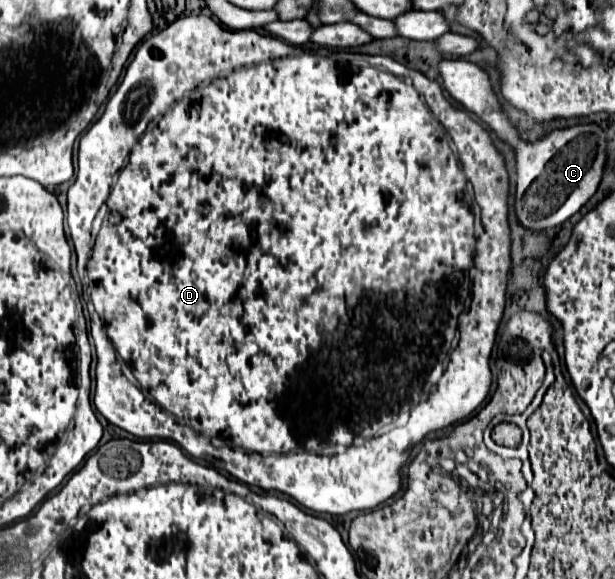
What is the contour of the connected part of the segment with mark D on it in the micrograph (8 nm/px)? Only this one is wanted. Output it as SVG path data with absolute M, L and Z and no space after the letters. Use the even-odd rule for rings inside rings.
M185 16L185 18L179 18L179 20L175 20L175 22L173 22L173 24L171 24L171 26L167 26L167 28L165 28L165 30L161 30L161 32L157 32L157 34L153 34L153 36L151 36L151 38L147 38L147 40L145 40L145 42L143 42L143 44L141 44L141 46L139 46L139 48L137 48L137 52L135 52L135 56L133 56L133 60L131 60L131 64L129 64L129 66L127 66L127 70L125 70L125 76L123 76L123 80L121 80L121 84L119 84L119 88L117 88L117 92L115 92L115 94L113 94L113 96L111 96L111 98L109 98L109 102L107 102L107 106L105 106L105 112L103 112L103 116L101 116L101 118L99 118L99 120L97 120L97 122L95 122L95 124L93 124L93 126L91 126L91 128L89 128L89 130L87 130L87 132L85 132L85 134L83 134L83 136L81 136L81 140L79 140L79 166L77 166L77 178L75 178L75 182L73 182L73 184L71 184L71 186L69 186L69 192L67 192L67 224L69 224L69 230L71 230L71 240L73 240L73 244L74 244L74 245L75 245L75 247L74 247L74 248L75 248L75 252L76 252L76 255L77 255L77 270L78 270L78 273L79 273L79 275L80 275L80 276L81 276L81 278L84 278L84 277L85 277L85 276L86 276L86 271L87 271L87 274L89 274L89 278L91 278L91 302L93 302L93 306L95 306L95 310L97 310L97 312L93 312L93 310L91 310L91 312L89 312L89 316L91 316L91 336L93 336L93 342L95 342L95 350L96 350L96 354L97 354L97 367L96 367L96 368L95 368L95 382L97 382L97 388L95 388L95 396L93 396L93 402L95 402L95 408L97 408L97 410L99 410L99 412L101 412L101 414L103 414L103 416L105 416L105 418L107 418L107 420L109 420L109 422L111 422L111 424L115 424L115 426L119 426L119 428L123 428L123 430L127 430L127 432L129 432L129 434L133 434L133 436L137 436L137 438L161 438L161 440L171 440L171 442L175 442L175 444L179 444L179 446L181 446L181 448L183 448L183 450L185 450L185 452L187 452L187 454L189 454L189 456L193 456L193 458L199 458L199 460L205 460L205 462L209 462L209 464L213 464L213 466L215 466L215 468L221 468L221 470L225 470L225 472L227 472L227 474L231 474L231 476L233 476L233 478L237 478L237 480L239 480L239 482L245 482L245 484L249 484L249 486L259 486L259 488L263 488L263 490L277 490L277 492L283 492L283 494L287 494L287 496L291 496L291 498L292 498L292 499L293 499L293 500L295 500L295 502L299 502L299 504L301 504L301 506L303 506L303 507L305 507L305 508L307 508L307 509L309 509L309 510L313 510L313 512L319 512L319 514L347 514L347 512L353 512L353 510L371 510L371 508L375 508L375 506L379 506L379 504L381 504L381 502L385 502L385 500L387 500L387 498L391 498L391 496L393 496L393 494L397 494L397 492L399 492L399 486L401 486L401 478L399 478L399 470L401 470L401 466L403 466L403 464L405 464L405 462L407 462L407 456L409 456L409 452L411 452L411 448L413 448L413 446L415 446L415 444L417 444L417 442L421 442L421 440L423 440L423 438L425 438L425 436L427 436L427 434L429 434L429 432L435 432L435 430L441 430L441 428L445 428L445 426L449 426L449 424L453 424L453 422L457 422L457 420L459 420L459 418L463 418L463 416L469 416L469 414L471 414L471 410L475 410L475 408L477 408L477 406L479 406L479 404L481 404L481 400L483 400L483 398L485 398L485 396L487 396L487 392L489 392L489 386L491 386L491 370L489 370L489 356L491 356L491 348L493 348L493 342L495 342L495 334L497 334L497 326L499 326L499 320L501 320L501 314L503 314L503 308L505 308L505 288L507 288L507 274L509 274L509 264L511 264L511 256L509 256L509 248L511 248L511 238L509 238L509 224L507 224L507 190L509 190L509 178L507 178L507 170L505 170L505 162L503 162L503 156L501 156L501 154L499 154L499 152L497 152L497 150L495 150L495 146L493 146L493 142L491 142L491 138L489 138L489 134L487 134L487 132L485 132L485 130L483 130L483 128L481 128L481 126L479 126L479 124L477 124L477 122L475 122L475 120L473 120L473 118L469 118L469 114L467 114L467 112L465 112L465 110L459 110L459 108L455 108L455 106L451 106L451 104L449 104L449 100L448 100L448 98L447 98L447 96L446 96L446 95L445 95L445 96L444 96L444 92L443 92L443 88L442 88L442 86L441 86L441 85L440 85L440 84L439 84L439 83L438 83L438 82L435 82L435 80L429 80L429 78L425 78L425 76L423 76L423 74L421 74L421 72L419 72L419 71L416 71L416 70L412 70L412 69L409 69L409 68L407 68L407 67L406 67L406 66L405 66L405 65L403 65L403 64L401 64L401 63L399 63L399 62L397 62L397 61L396 61L396 60L394 60L394 59L393 59L393 58L391 58L391 57L389 57L389 56L383 56L383 55L375 55L375 63L374 63L374 57L373 57L373 56L370 56L370 55L363 55L363 54L351 54L351 52L343 52L343 58L341 58L341 54L339 54L339 52L331 52L331 56L329 56L329 54L327 54L327 56L319 56L319 54L299 54L299 56L291 56L291 46L289 46L289 44L285 44L285 42L283 42L283 40L279 40L279 38L277 38L277 37L273 37L273 36L270 36L270 35L265 35L265 34L260 34L260 33L259 33L259 32L255 32L255 30L227 30L227 28L223 28L223 26L221 26L221 24L219 24L219 22L215 22L215 20L213 20L213 18L209 18L209 16ZM405 77L409 77L409 78L411 78L411 80L413 80L413 86L411 86L411 84L405 84L405 82L403 82L403 78L405 78ZM451 140L453 140L453 144L455 144L455 146L457 146L457 154L459 154L459 160L461 160L461 166L463 166L463 170L461 170L461 168L459 168L459 164L457 164L457 160L455 160L455 156L453 156L453 152L451 152ZM115 174L119 174L119 178L117 178L117 182L115 182L115 185L114 185L114 187L113 187L113 188L112 188L112 189L113 189L113 190L111 190L111 182L113 182L113 176L115 176ZM467 180L469 180L469 182L471 182L471 184L473 184L473 190L475 190L475 200L477 200L477 204L479 204L479 208L481 208L481 224L483 224L483 230L485 230L485 234L483 234L483 236L481 236L481 238L479 238L479 240L477 240L477 248L475 248L475 236L473 236L473 222L475 222L475 216L473 216L473 208L471 208L471 206L473 206L473 196L471 196L471 194L469 194L469 192L467 192ZM107 196L109 196L109 202L107 202L107 204L109 204L109 212L107 212L107 216L105 216L105 224L103 224L103 226L101 226L101 230L99 230L99 236L97 236L97 240L95 240L95 246L93 246L93 262L89 262L89 266L87 266L87 263L88 263L88 256L89 256L89 253L90 253L90 252L91 252L91 222L93 222L93 218L95 218L95 214L97 214L97 212L99 212L99 209L100 209L100 208L101 208L101 204L103 204L103 202L105 202L105 200L107 200ZM469 294L471 294L471 304L469 304L469 308L467 308L467 310L463 310L463 308L465 308L465 302L467 302L467 298L469 298ZM457 318L459 318L459 334L461 334L461 338L459 338L459 344L457 344L457 348L455 348L455 350L453 350L453 352L452 352L452 353L450 353L450 356L449 356L449 363L448 363L448 365L447 365L447 368L446 368L446 370L445 370L445 371L444 371L444 373L443 373L443 376L441 376L441 380L439 380L439 382L437 382L437 385L436 385L436 386L435 386L435 388L432 388L432 389L431 389L431 391L430 391L430 392L431 392L431 396L427 396L427 398L423 398L423 400L421 400L421 394L423 394L423 390L425 390L425 388L427 388L427 386L429 386L429 384L427 384L427 382L429 382L429 374L431 374L431 364L429 364L429 358L431 358L431 348L433 348L433 342L453 342L453 336L455 336L455 328L457 328ZM117 354L119 354L119 356L121 356L121 358L123 358L123 362L125 362L125 364L127 364L127 366L129 366L129 368L131 368L131 372L133 372L133 376L135 376L135 380L137 380L137 382L139 382L139 386L141 386L141 388L143 388L143 390L147 390L147 392L149 392L149 396L151 396L151 400L147 400L147 398L145 398L145 394L143 394L143 392L141 392L141 388L139 388L139 386L137 386L137 384L133 384L133 382L131 382L131 380L129 380L129 378L127 378L127 376L125 376L125 374L123 374L123 366L121 366L121 360L119 360L119 356L117 356ZM403 406L409 406L409 418L407 418L407 424L405 424L405 426L395 426L395 422L397 422L397 416L399 416L399 412L401 412L401 410L403 410ZM213 436L219 436L219 438L223 438L223 440L227 440L227 442L231 442L231 444L233 444L233 446L239 446L239 448L243 448L243 450L233 450L233 448L231 448L231 446L223 446L223 448L217 448L217 446L213 446L213 444L211 444L211 438L213 438Z

